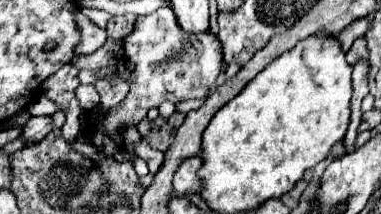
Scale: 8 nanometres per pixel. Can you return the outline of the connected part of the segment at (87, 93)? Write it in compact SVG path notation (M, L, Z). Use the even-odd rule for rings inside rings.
M79 85L79 89L75 93L77 93L77 99L79 99L83 111L91 111L99 105L99 91L93 85Z

